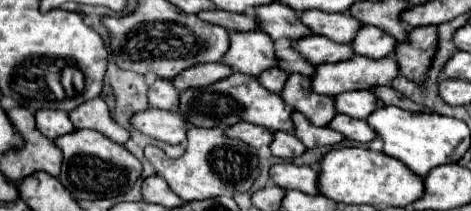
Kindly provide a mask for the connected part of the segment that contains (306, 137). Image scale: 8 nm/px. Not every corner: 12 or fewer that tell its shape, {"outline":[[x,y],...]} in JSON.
{"outline":[[292,113],[294,135],[308,147],[334,145],[344,137],[328,127],[314,127]]}

